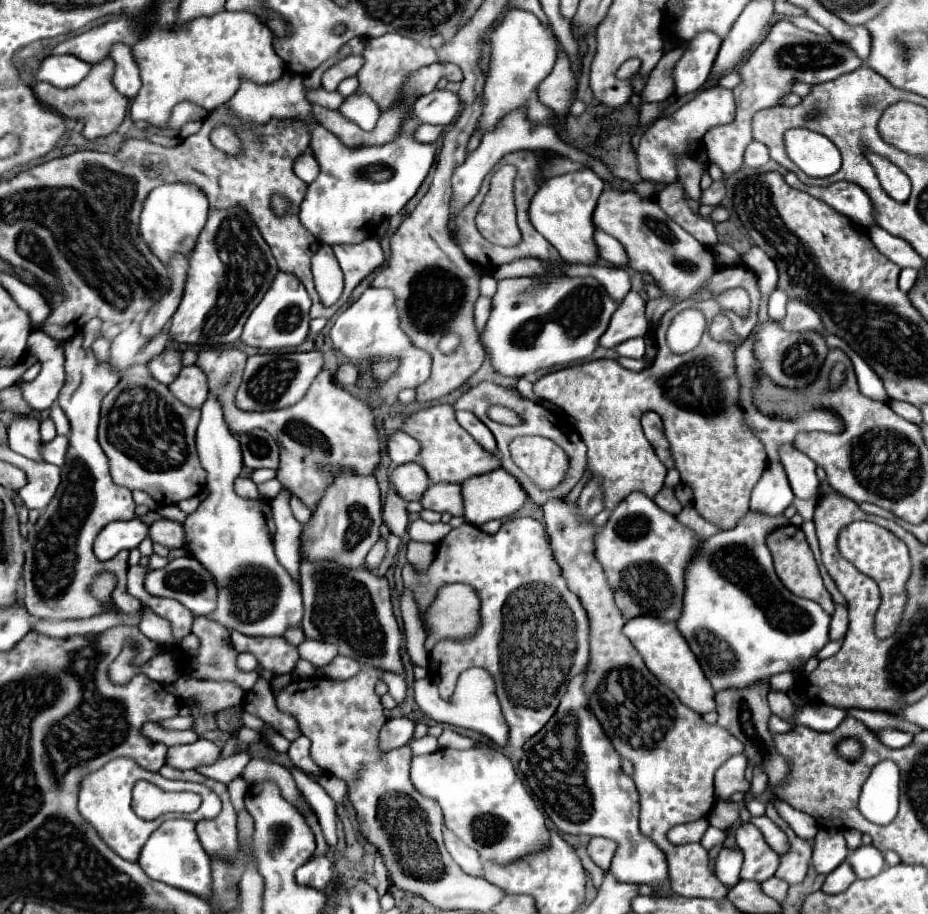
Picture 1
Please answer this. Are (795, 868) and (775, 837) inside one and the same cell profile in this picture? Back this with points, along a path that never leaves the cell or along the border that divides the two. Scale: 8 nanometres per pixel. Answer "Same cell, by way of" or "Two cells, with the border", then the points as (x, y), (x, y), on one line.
Two cells, with the border (766, 815), (785, 832), (789, 839), (791, 845), (790, 852), (786, 856), (780, 856)

